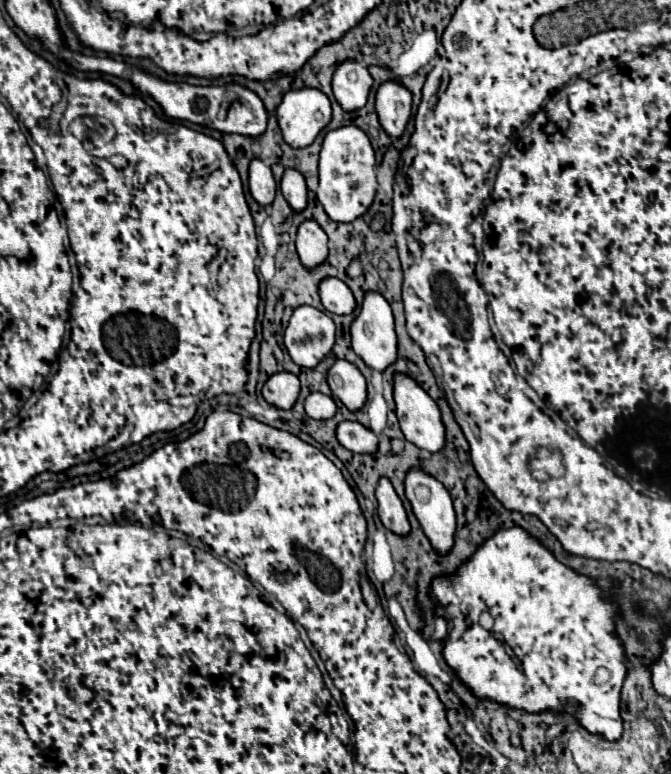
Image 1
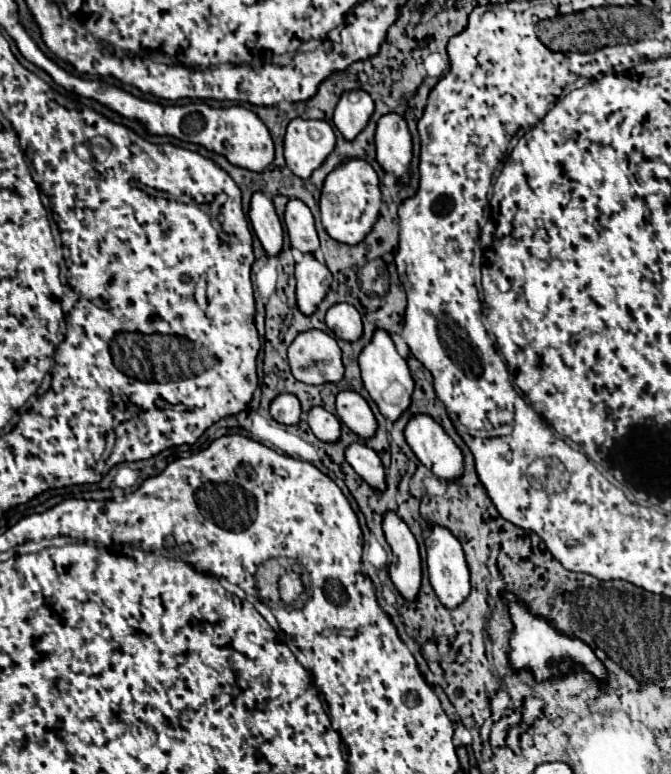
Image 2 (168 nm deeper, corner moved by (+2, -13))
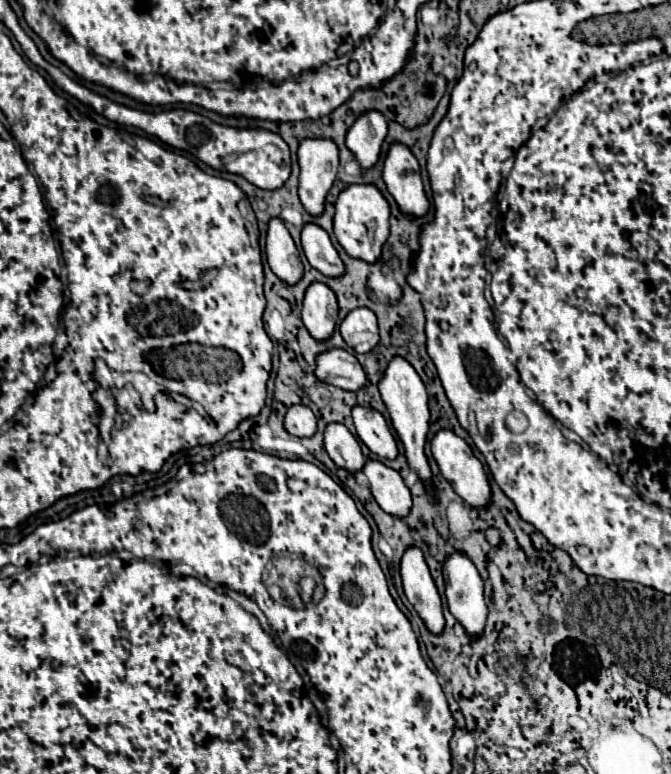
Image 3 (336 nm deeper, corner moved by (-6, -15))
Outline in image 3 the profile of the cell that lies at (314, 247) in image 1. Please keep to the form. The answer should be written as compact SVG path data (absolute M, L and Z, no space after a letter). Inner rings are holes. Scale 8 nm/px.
M312 283L304 297L302 321L308 333L316 341L326 341L334 335L334 325L338 317L338 303L334 291L324 283Z

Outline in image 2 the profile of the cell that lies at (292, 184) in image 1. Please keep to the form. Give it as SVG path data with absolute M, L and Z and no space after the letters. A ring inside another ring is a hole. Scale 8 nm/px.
M290 199L286 205L284 221L286 221L286 229L288 229L292 247L296 247L302 253L308 253L308 251L314 253L318 249L320 241L318 241L318 235L314 229L314 217L304 201Z

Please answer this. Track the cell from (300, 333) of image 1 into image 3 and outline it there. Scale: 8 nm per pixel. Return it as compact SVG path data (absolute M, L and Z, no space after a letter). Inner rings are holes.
M332 349L316 357L316 375L328 385L340 387L344 391L358 391L366 385L366 373L358 359L344 351Z

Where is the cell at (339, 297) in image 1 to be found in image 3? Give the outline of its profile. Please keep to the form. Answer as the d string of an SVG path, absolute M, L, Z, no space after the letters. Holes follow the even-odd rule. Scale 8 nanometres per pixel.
M366 307L350 311L340 325L340 333L346 345L358 353L374 349L378 343L378 321L374 311Z

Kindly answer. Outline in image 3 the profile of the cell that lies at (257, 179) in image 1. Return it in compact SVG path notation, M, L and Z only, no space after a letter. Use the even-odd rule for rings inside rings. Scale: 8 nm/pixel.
M280 219L270 221L270 229L266 237L266 259L274 275L288 285L296 285L304 275L300 253L286 225Z

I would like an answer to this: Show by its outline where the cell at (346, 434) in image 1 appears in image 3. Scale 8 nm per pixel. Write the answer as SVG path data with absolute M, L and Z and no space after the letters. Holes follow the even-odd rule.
M368 461L364 475L370 479L372 495L376 503L392 517L406 517L412 509L412 497L398 471L386 467L380 461Z

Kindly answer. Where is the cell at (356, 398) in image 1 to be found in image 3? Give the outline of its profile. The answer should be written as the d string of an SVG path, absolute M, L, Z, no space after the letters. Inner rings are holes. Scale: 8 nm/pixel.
M354 407L352 409L356 433L362 439L362 443L380 459L396 459L398 445L394 435L390 433L390 427L384 417L376 409L368 407Z

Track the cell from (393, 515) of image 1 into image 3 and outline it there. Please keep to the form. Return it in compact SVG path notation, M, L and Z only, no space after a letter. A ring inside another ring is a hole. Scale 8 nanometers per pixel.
M410 547L402 557L402 585L406 597L422 617L426 629L434 635L442 633L446 619L442 615L442 599L430 577L424 553L418 547Z

